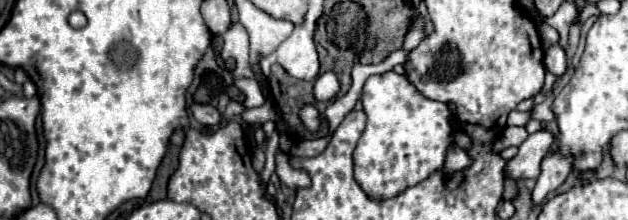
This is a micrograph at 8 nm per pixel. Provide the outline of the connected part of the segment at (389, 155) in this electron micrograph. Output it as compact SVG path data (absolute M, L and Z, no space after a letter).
M385 72L379 76L371 76L363 86L363 110L367 114L367 128L363 130L355 154L353 154L353 170L355 180L363 188L363 192L373 200L389 200L399 196L411 186L417 186L421 180L439 170L445 162L445 154L455 136L455 122L449 108L441 102L431 102L423 98L411 82L403 74Z

